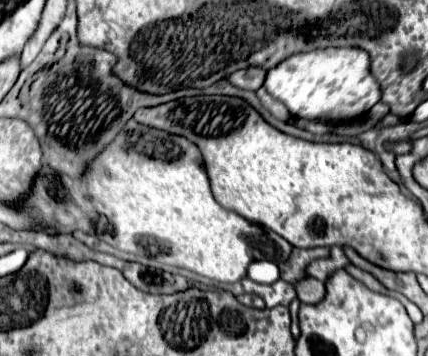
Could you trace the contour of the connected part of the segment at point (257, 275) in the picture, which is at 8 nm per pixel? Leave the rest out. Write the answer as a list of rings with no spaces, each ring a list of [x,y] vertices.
[[[257,261],[257,263],[251,263],[247,277],[259,283],[275,283],[279,279],[279,267],[271,261]]]

